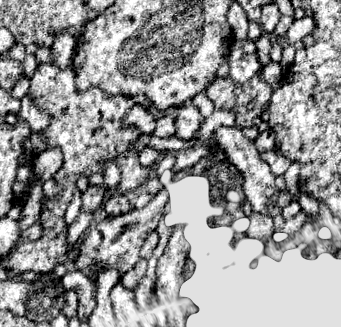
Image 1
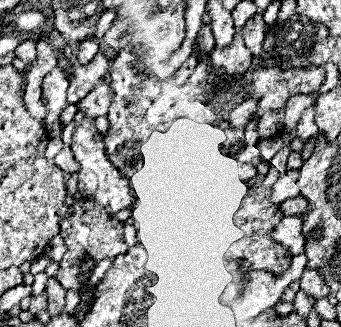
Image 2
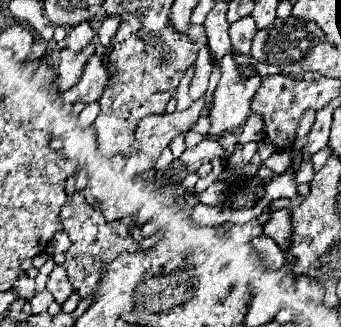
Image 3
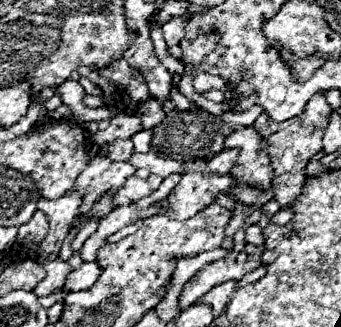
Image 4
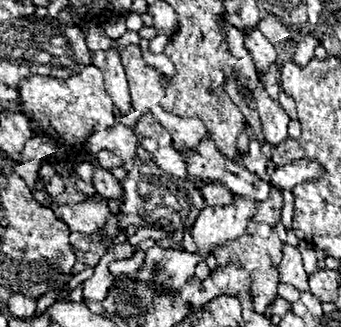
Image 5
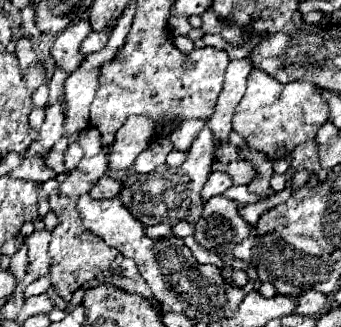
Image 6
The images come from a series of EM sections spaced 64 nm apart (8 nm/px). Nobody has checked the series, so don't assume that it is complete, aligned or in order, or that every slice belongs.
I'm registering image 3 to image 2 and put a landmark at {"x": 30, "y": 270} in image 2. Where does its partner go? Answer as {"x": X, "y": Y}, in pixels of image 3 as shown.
{"x": 36, "y": 266}

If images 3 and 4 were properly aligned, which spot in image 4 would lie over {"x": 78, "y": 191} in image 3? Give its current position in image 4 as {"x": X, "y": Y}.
{"x": 276, "y": 200}

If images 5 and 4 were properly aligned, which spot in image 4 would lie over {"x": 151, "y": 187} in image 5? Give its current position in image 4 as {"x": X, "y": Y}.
{"x": 172, "y": 143}

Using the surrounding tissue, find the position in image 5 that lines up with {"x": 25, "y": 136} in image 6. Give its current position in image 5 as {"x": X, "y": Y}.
{"x": 305, "y": 141}

